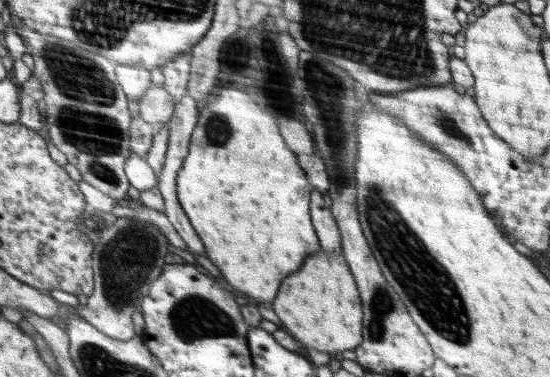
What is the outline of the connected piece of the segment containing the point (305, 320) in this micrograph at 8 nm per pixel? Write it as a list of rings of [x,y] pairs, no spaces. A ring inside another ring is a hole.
[[[320,249],[315,255],[307,257],[305,268],[297,272],[297,276],[289,276],[285,280],[285,288],[281,288],[281,296],[273,302],[273,310],[279,316],[281,324],[291,336],[297,336],[297,340],[307,348],[307,350],[319,350],[330,356],[335,356],[338,352],[345,350],[355,350],[362,341],[362,306],[359,298],[359,291],[356,279],[349,272],[348,262],[343,254],[327,255]]]

